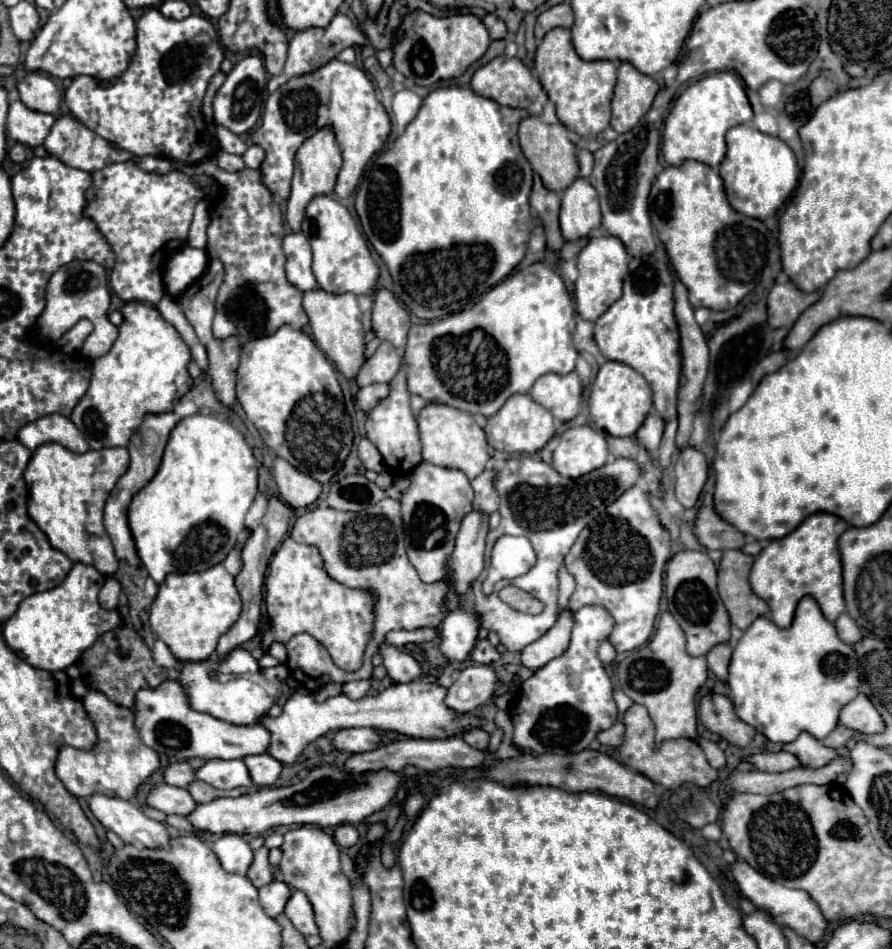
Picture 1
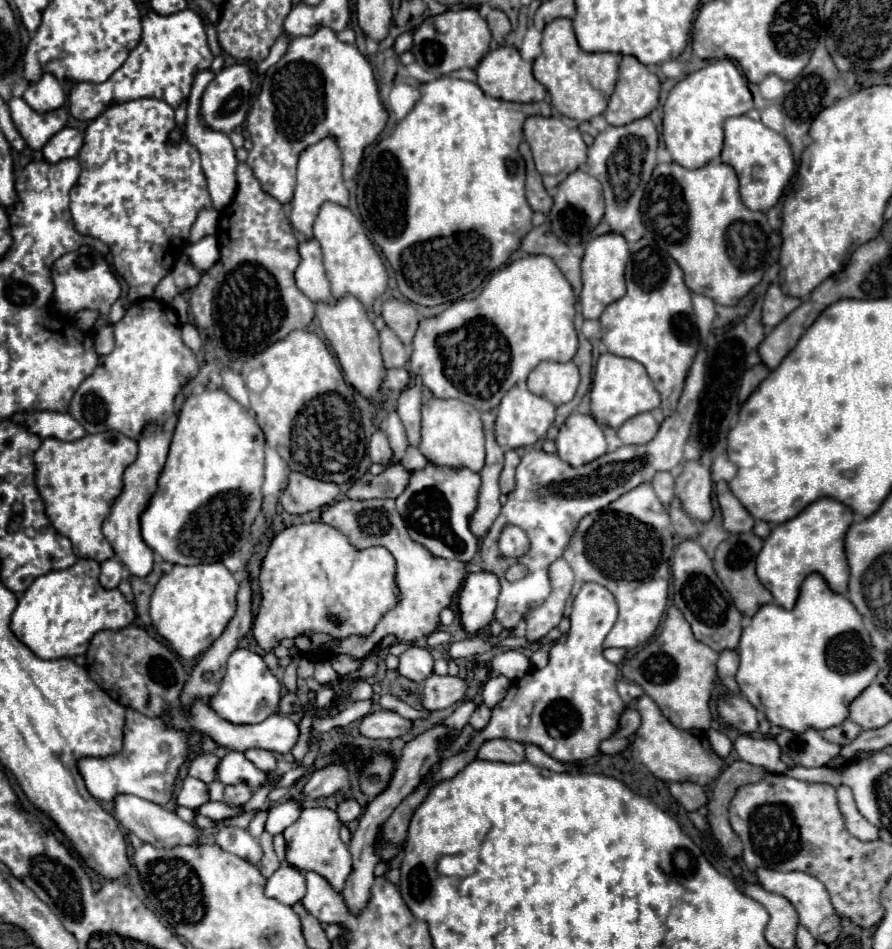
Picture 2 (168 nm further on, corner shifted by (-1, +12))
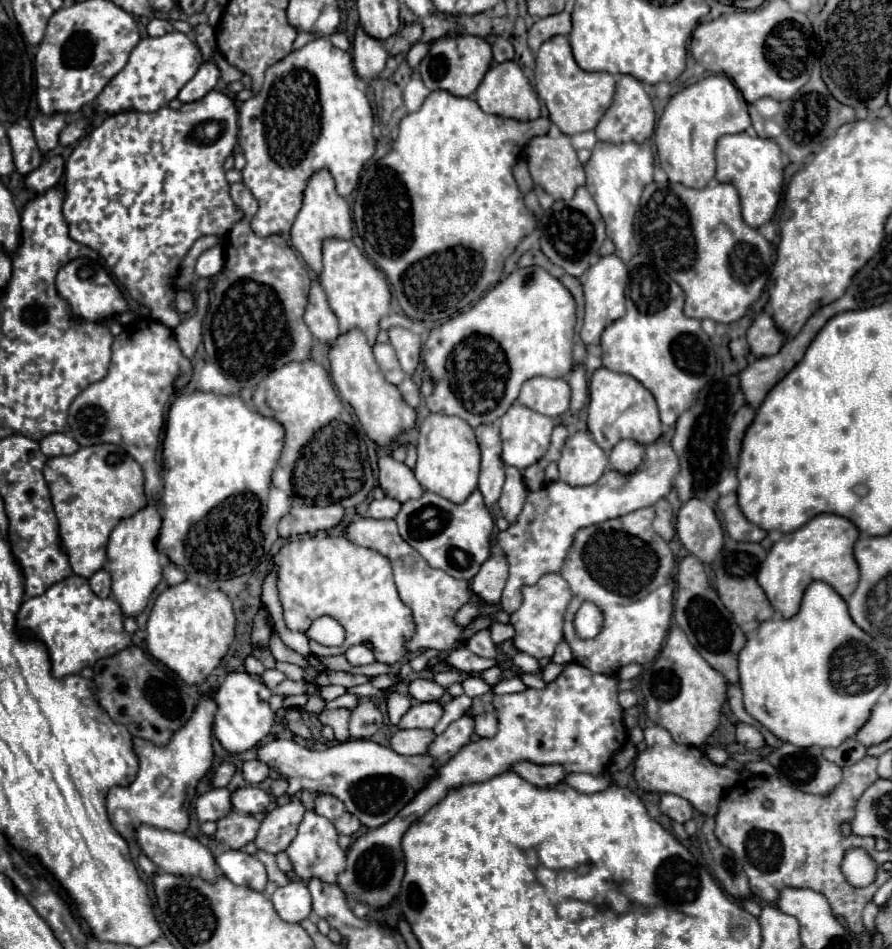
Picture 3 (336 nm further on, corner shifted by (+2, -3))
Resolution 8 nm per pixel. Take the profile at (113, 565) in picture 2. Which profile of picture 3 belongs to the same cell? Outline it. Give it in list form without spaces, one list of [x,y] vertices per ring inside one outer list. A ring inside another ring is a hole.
[[[101,569],[101,571],[97,571],[91,579],[89,579],[89,585],[91,585],[91,589],[93,589],[93,593],[95,595],[99,595],[99,597],[111,597],[111,577],[109,577],[109,573],[105,571],[105,569]]]

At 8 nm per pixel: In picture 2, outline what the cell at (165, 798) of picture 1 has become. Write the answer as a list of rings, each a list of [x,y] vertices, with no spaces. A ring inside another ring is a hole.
[[[188,776],[184,780],[184,784],[182,784],[182,790],[178,792],[176,800],[178,800],[180,806],[198,810],[202,804],[206,804],[210,800],[210,796],[208,796],[208,784],[198,780],[198,778],[190,778]]]

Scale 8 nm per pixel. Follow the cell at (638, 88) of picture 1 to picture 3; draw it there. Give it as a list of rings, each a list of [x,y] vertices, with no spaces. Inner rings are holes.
[[[621,75],[621,79],[617,81],[613,105],[605,111],[603,119],[595,127],[597,139],[607,143],[625,143],[625,141],[643,143],[653,135],[653,129],[655,129],[655,111],[653,111],[653,101],[649,93],[643,89],[643,83],[637,81],[635,77]]]

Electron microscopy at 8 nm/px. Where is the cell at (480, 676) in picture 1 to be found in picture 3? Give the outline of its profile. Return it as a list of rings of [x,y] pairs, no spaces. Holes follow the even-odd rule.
[[[437,701],[417,703],[413,705],[399,721],[401,729],[433,729],[435,723],[441,719],[443,707]]]

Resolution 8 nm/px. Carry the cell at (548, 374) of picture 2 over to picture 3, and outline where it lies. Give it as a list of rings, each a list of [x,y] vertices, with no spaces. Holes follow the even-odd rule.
[[[533,377],[523,383],[519,403],[549,417],[561,417],[569,411],[571,387],[565,379]]]

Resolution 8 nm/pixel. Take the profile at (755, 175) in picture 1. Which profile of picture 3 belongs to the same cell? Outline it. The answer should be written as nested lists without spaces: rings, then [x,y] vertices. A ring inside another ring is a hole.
[[[747,133],[723,135],[717,141],[717,181],[731,183],[739,191],[743,219],[749,227],[761,227],[777,211],[781,193],[783,193],[783,161],[781,149],[773,139],[749,137]]]

